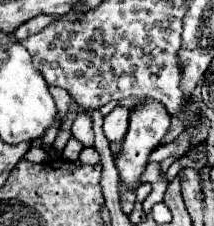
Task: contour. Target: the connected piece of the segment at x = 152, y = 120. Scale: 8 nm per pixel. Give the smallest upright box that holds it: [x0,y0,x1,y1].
[115,101,169,189]

